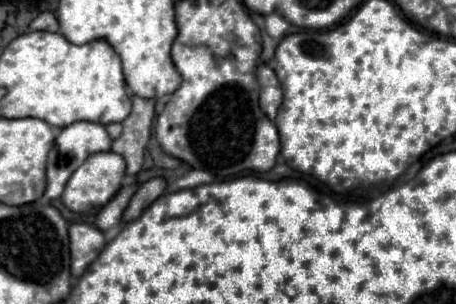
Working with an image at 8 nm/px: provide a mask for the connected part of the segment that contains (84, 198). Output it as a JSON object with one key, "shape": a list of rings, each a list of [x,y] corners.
{"shape":[[[113,151],[91,155],[69,179],[63,191],[63,203],[71,211],[89,211],[103,207],[113,199],[125,175],[125,159]]]}

